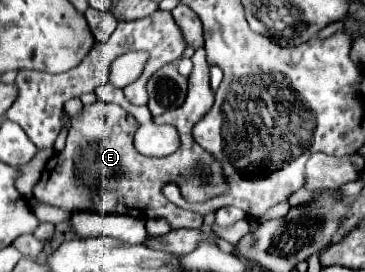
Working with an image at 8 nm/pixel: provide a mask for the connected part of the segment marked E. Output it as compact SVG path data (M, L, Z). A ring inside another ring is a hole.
M197 49L193 55L193 73L189 75L189 93L185 103L179 109L173 109L173 113L163 113L157 117L157 123L169 123L175 125L181 137L181 147L167 157L161 159L153 159L153 157L145 157L139 155L133 147L133 133L137 129L137 121L133 117L129 117L129 113L125 113L119 105L113 103L95 103L95 105L85 105L83 113L73 121L73 127L67 135L67 145L61 153L55 153L55 157L51 157L51 161L47 161L43 175L39 179L39 183L33 189L33 195L37 199L37 203L45 203L45 205L53 205L53 207L61 207L65 211L99 211L99 213L119 213L119 215L131 215L137 219L151 219L151 217L163 217L169 221L169 225L173 229L181 229L181 227L201 227L201 215L193 213L185 209L179 209L177 205L173 205L171 201L167 201L161 195L161 187L167 181L179 181L179 183L191 183L191 187L195 187L193 183L199 183L197 171L193 171L195 165L203 165L205 169L211 169L213 175L213 187L215 191L221 187L221 169L219 165L211 159L211 155L207 151L203 151L197 141L193 139L193 127L197 125L199 117L203 117L211 105L213 105L213 91L209 87L209 63L205 61L205 49Z

